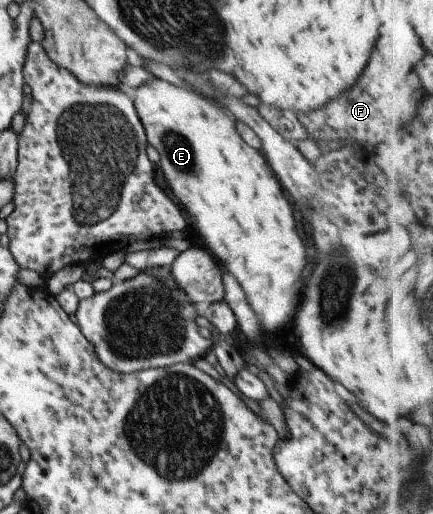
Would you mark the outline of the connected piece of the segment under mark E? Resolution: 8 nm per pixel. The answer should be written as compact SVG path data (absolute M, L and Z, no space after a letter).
M154 76L149 83L134 88L130 94L148 143L160 155L158 166L162 167L165 181L169 183L171 193L185 207L188 219L195 219L195 227L208 251L239 281L260 325L267 331L281 329L299 309L307 251L295 231L293 209L285 199L282 185L267 159L260 150L247 145L239 137L235 127L237 120L231 119L233 117L226 109L214 105L213 101L201 97L199 93Z

